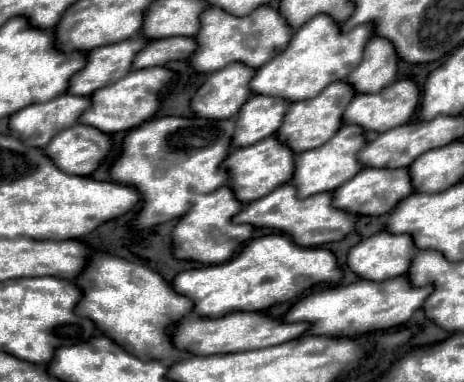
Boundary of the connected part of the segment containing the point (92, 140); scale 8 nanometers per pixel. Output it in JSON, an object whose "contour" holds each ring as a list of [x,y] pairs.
{"contour":[[[74,124],[72,128],[58,132],[44,148],[44,154],[54,158],[54,166],[66,170],[66,174],[78,176],[94,172],[100,162],[110,156],[110,152],[110,138],[92,126],[82,124]]]}

